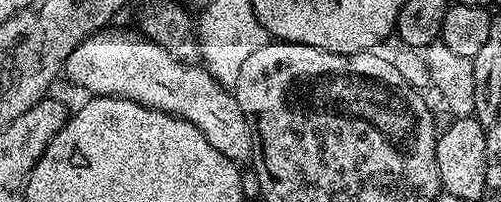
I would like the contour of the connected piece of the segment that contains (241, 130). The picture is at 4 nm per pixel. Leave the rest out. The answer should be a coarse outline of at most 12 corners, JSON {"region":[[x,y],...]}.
{"region":[[96,31],[64,78],[186,119],[223,157],[255,140],[236,94],[140,34]]}

